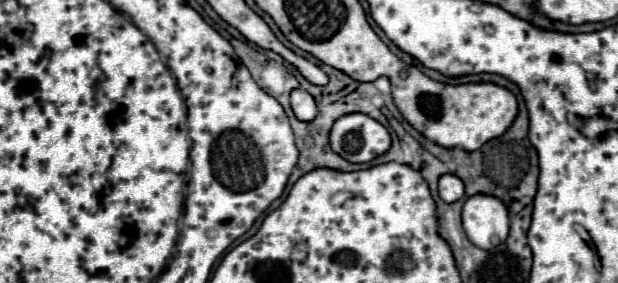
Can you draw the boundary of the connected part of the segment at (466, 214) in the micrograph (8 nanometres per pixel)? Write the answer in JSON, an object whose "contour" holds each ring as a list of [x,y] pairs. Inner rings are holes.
{"contour":[[[473,195],[463,205],[463,229],[471,243],[481,249],[493,249],[507,239],[509,213],[499,197]]]}

